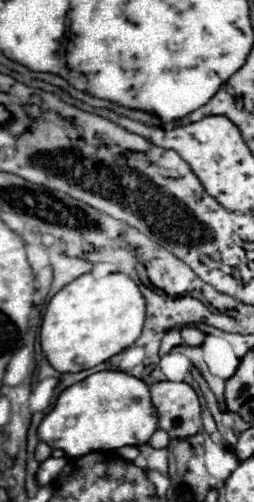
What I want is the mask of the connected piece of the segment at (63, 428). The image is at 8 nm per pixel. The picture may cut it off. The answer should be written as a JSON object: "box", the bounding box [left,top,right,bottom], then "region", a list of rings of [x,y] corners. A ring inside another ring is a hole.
{"box":[37,371,157,459],"region":[[[99,371],[67,387],[55,407],[41,421],[37,435],[51,449],[63,449],[77,459],[93,451],[111,451],[125,445],[143,445],[157,429],[157,413],[149,399],[149,387],[121,371]]]}

